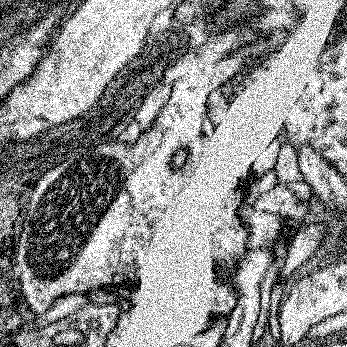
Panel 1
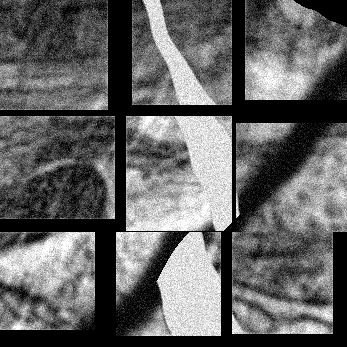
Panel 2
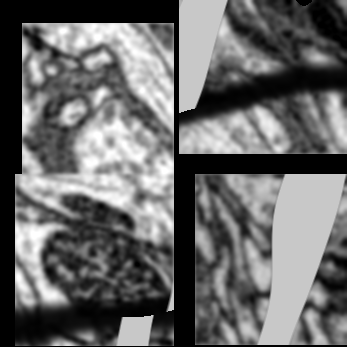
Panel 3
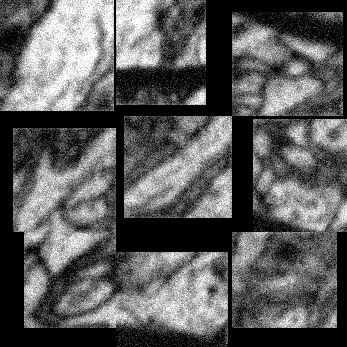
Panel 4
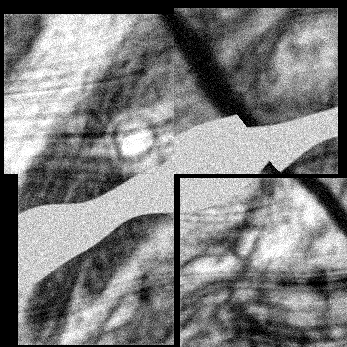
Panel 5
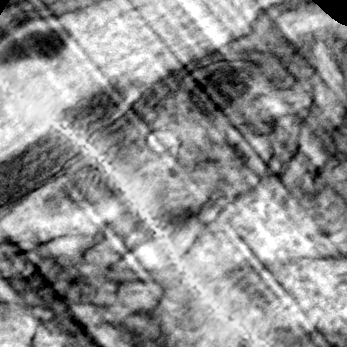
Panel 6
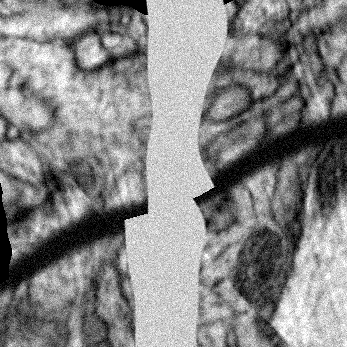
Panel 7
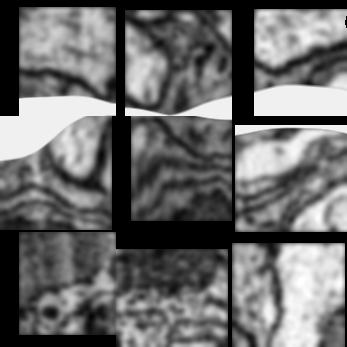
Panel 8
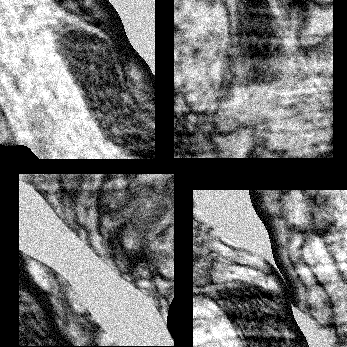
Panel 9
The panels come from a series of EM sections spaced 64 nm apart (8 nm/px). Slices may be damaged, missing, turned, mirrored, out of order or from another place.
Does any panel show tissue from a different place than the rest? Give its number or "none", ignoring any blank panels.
8

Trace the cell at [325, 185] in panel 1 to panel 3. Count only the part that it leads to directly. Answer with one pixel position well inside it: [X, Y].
[70, 115]

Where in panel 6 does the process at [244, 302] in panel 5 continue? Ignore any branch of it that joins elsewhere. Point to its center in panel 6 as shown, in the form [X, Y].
[172, 300]

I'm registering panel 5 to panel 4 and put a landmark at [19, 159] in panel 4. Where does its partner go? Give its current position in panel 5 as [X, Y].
[51, 294]

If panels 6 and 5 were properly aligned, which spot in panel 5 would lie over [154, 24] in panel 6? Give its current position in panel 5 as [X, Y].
[66, 58]

